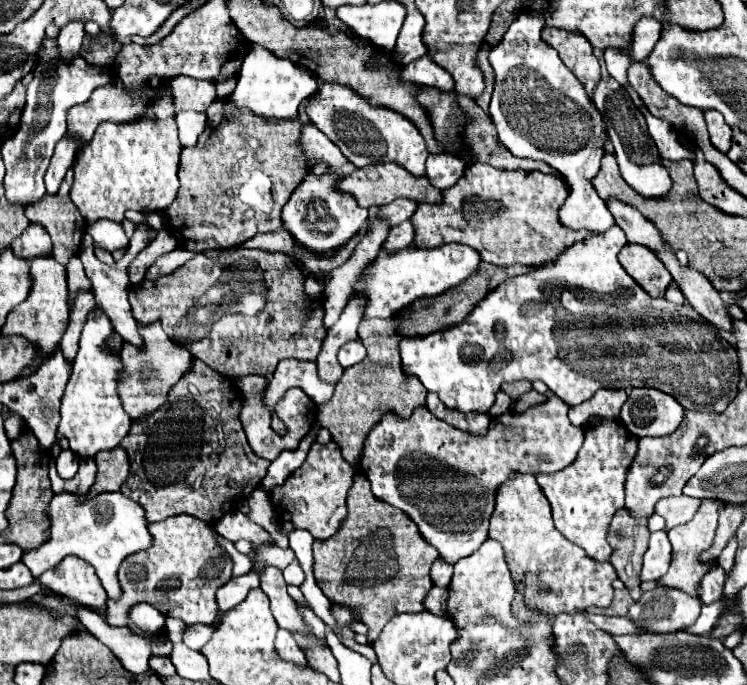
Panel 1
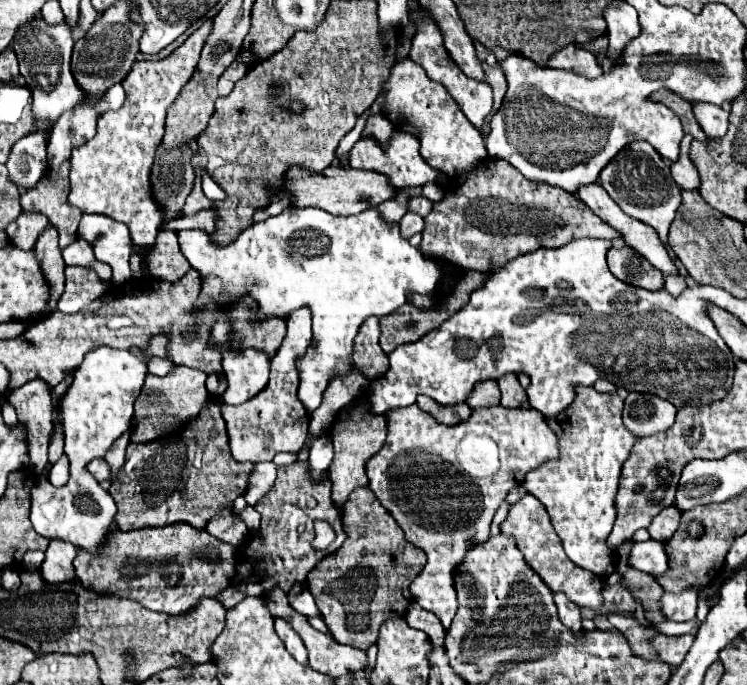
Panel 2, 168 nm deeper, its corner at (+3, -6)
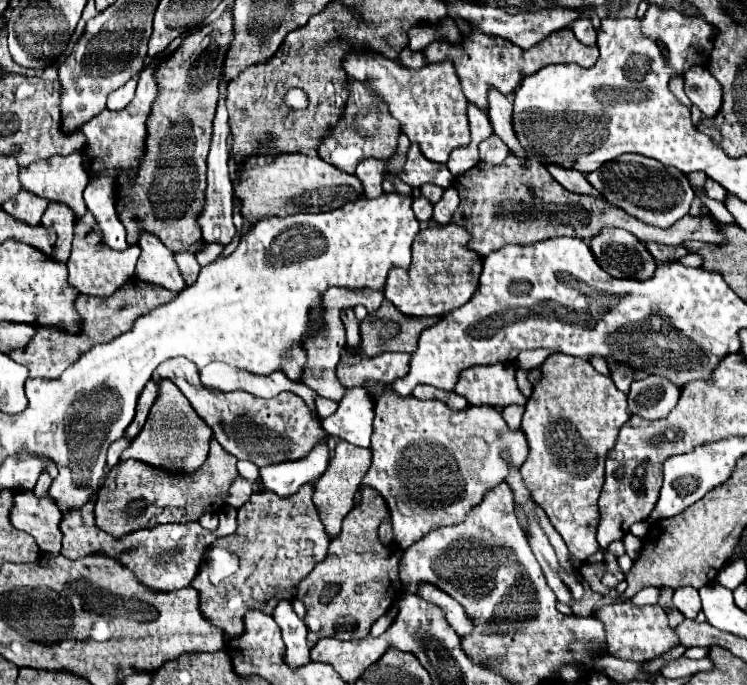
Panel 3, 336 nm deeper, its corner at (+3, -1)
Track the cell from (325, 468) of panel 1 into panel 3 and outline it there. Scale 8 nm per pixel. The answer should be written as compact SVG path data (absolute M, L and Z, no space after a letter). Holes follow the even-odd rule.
M302 485L302 489L296 495L284 497L284 499L274 495L274 493L268 493L268 491L252 493L250 501L246 505L242 505L238 511L236 533L216 541L216 545L222 545L222 547L234 551L240 557L240 561L244 561L244 569L240 569L234 577L224 579L220 585L212 585L208 579L208 573L204 569L200 569L198 575L194 577L194 581L190 583L190 587L198 589L198 593L202 593L202 615L206 619L214 621L214 625L218 625L226 633L226 641L240 637L240 633L244 629L242 617L246 615L246 609L260 609L262 613L272 615L274 605L278 605L278 601L292 601L296 597L298 583L326 557L330 537L326 535L324 525L318 519L318 511L312 503L312 493L314 493L312 485ZM300 541L312 541L314 547L312 549L300 549L298 547Z

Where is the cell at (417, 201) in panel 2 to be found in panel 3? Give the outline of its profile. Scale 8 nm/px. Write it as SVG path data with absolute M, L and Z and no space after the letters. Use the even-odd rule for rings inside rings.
M422 185L420 187L420 195L424 195L426 199L430 199L430 203L438 203L440 197L442 197L444 189L438 187L438 185Z

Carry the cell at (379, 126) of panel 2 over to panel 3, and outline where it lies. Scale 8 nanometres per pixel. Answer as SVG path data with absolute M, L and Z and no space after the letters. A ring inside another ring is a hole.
M350 79L350 97L346 101L346 109L342 115L342 121L334 127L334 133L322 141L318 147L318 157L322 157L326 163L338 167L344 173L354 173L358 167L358 161L366 157L376 157L376 159L388 159L398 145L400 137L400 125L394 121L394 117L388 111L386 101L378 97L372 89L366 89L362 83Z

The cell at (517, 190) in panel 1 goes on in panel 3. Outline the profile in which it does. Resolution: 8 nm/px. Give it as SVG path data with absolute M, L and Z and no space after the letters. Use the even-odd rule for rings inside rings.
M512 153L506 157L502 165L488 165L480 161L470 171L458 175L454 179L454 187L458 189L460 205L452 221L464 225L470 231L472 235L470 247L482 257L502 249L504 245L512 245L512 243L526 245L560 235L590 241L604 227L622 227L634 233L640 241L656 241L664 245L682 245L684 241L690 239L706 241L706 243L722 243L726 239L718 229L718 221L710 213L686 215L684 219L678 221L678 225L672 225L668 229L652 227L638 221L636 217L630 217L616 205L610 205L610 201L602 197L570 193L568 189L562 189L562 185L558 185L552 179L552 175L546 171L546 167L540 161L536 159L522 161ZM530 189L536 191L536 197L530 195Z

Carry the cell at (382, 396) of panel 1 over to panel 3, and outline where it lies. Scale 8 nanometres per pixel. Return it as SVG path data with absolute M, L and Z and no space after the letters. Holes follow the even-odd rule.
M338 441L336 453L334 453L326 473L314 485L314 505L318 505L318 517L324 523L326 535L330 539L338 537L338 531L342 527L342 519L354 507L354 491L358 489L362 477L366 475L366 469L370 467L370 455L372 455L370 449L350 445L348 441Z

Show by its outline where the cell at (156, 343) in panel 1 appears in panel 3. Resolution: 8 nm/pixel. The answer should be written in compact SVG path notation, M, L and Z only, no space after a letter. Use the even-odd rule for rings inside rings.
M168 379L160 383L160 395L150 409L148 421L132 441L130 449L126 449L120 461L138 459L154 469L166 469L168 473L194 473L200 469L208 457L208 445L212 439L212 431L208 425L194 413L190 401L182 395L182 391Z

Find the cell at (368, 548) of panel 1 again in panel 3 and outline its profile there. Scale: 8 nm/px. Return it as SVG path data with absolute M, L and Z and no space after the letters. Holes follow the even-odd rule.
M364 487L362 503L346 515L346 519L342 523L342 531L330 543L326 559L316 569L312 569L310 577L306 577L298 585L296 597L306 605L306 617L316 617L320 621L320 631L308 631L308 643L310 645L316 645L316 641L320 641L324 637L336 637L336 639L366 637L370 633L372 623L380 615L388 613L402 599L404 589L402 589L402 583L400 583L400 577L398 577L398 565L400 565L400 559L402 559L402 549L398 549L396 545L384 545L378 539L378 525L380 525L382 519L388 519L388 517L390 517L390 513L388 513L388 507L382 501L380 493L370 489L370 487Z

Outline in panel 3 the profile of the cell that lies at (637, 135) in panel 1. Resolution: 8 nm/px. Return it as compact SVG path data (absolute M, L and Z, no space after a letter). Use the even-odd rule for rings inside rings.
M620 155L614 161L608 161L604 167L588 173L586 179L590 185L594 185L594 189L598 189L598 193L602 193L606 201L654 227L670 227L688 215L692 199L696 197L682 171L674 167L666 169L662 163L642 155Z

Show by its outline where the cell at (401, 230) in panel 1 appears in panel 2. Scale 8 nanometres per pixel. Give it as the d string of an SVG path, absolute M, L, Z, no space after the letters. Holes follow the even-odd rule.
M408 212L400 220L400 234L402 234L402 238L412 238L414 234L418 234L422 230L424 230L424 220L418 214L410 214Z

